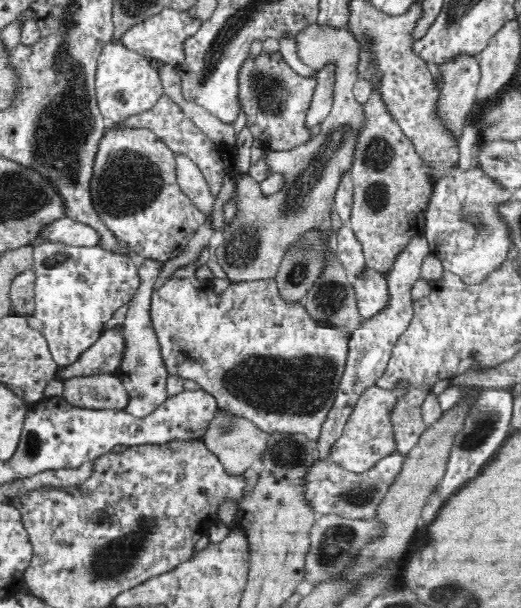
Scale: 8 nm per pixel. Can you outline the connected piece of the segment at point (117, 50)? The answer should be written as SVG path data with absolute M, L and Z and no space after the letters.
M108 43L98 58L95 74L97 103L108 125L119 124L144 110L150 110L164 88L158 73L150 66L149 59L126 48L123 43Z

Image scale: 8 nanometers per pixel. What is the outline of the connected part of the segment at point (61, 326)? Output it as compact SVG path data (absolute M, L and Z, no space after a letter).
M60 242L32 244L35 272L35 316L42 321L42 334L57 368L76 358L98 341L104 325L137 294L140 275L137 261L118 251L79 247Z

